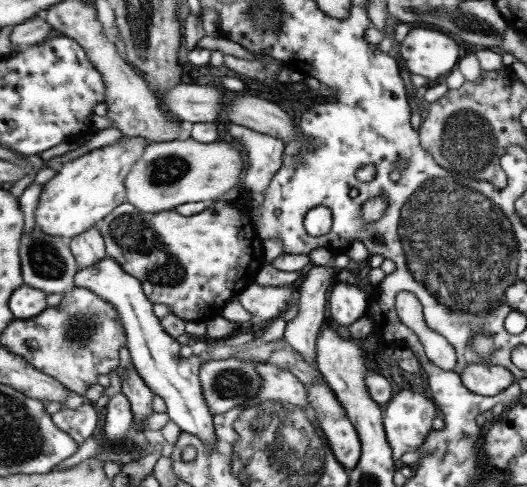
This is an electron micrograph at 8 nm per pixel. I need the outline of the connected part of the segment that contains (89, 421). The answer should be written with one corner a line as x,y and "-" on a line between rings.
84,402
80,408
76,410
68,410
68,408
62,408
60,412
56,412
54,416
54,422
60,430
68,432
80,446
90,438
94,436
98,424
100,424
100,418
98,418
98,408
92,404
92,402

